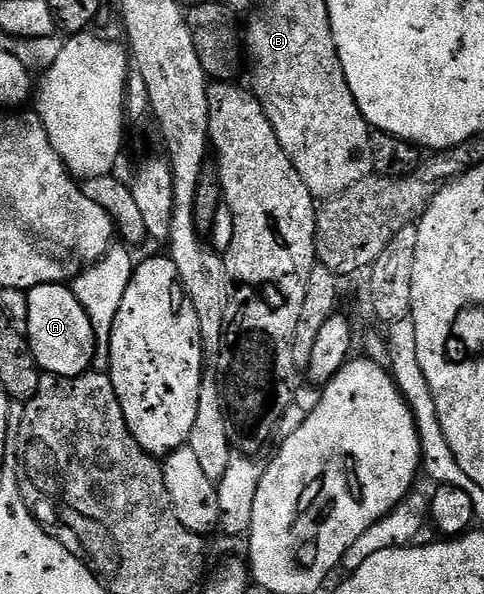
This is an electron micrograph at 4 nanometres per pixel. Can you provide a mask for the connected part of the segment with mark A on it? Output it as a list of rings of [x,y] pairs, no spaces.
[[[67,283],[34,286],[27,289],[26,299],[30,306],[30,322],[26,333],[28,345],[41,373],[74,378],[89,371],[96,353],[94,326],[71,287]]]

